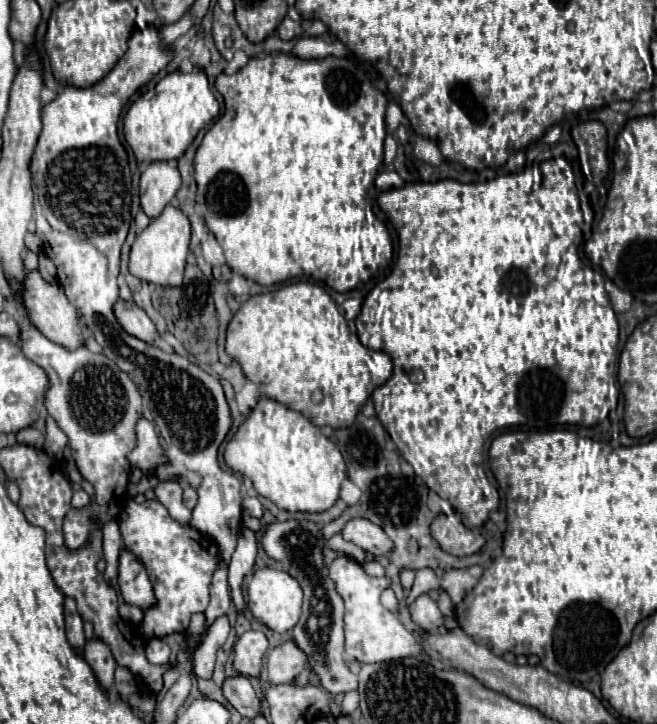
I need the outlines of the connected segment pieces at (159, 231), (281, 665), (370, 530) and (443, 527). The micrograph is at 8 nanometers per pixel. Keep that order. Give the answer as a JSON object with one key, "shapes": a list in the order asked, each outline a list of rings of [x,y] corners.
{"shapes":[[[[168,205],[164,213],[158,219],[152,219],[152,223],[136,237],[130,251],[130,273],[146,283],[162,287],[180,287],[188,251],[190,251],[190,221],[180,209]]],[[[290,639],[270,651],[268,663],[266,663],[266,679],[268,679],[268,683],[274,683],[274,685],[290,683],[304,669],[308,669],[308,657]]],[[[354,519],[354,521],[350,521],[344,527],[342,537],[346,541],[358,545],[360,549],[370,553],[372,557],[384,557],[384,555],[388,555],[394,549],[394,543],[384,533],[384,529],[380,529],[378,525],[370,523],[368,519]]],[[[440,513],[432,521],[432,537],[440,543],[442,551],[456,555],[456,557],[474,555],[486,543],[482,535],[462,525],[460,515],[444,515],[444,513]]]]}

